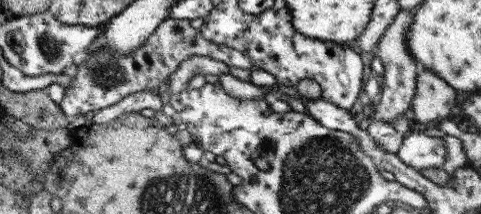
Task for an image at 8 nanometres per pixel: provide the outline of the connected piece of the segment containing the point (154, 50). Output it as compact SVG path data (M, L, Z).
M169 18L163 20L153 30L153 34L147 36L145 42L127 56L119 56L109 48L102 47L86 52L84 57L79 58L75 64L76 73L70 78L69 88L63 88L65 96L58 106L67 118L73 120L80 114L111 106L129 94L141 90L160 91L163 87L162 82L179 66L180 62L190 56L207 56L235 68L250 71L253 69L253 61L247 55L234 48L205 40L198 29L189 25L187 19Z

